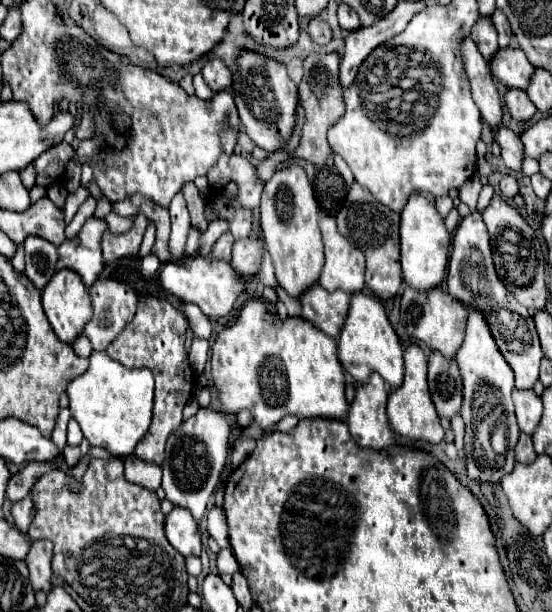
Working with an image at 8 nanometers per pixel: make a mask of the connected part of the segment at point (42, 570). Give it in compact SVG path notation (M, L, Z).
M49 540L31 542L25 562L29 568L29 582L35 590L49 592L51 588L51 556L53 544L49 544Z

